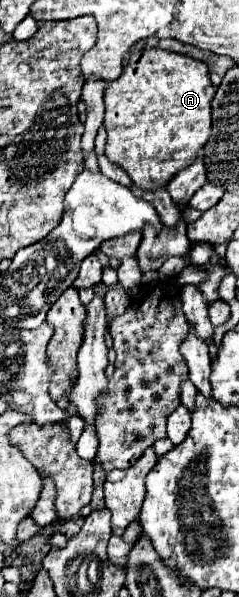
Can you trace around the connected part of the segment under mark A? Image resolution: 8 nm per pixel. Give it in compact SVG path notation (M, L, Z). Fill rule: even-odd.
M161 48L133 50L123 74L109 82L105 88L105 130L107 150L105 156L121 166L133 184L141 190L155 190L165 186L181 168L189 166L203 150L211 134L211 100L215 86L209 80L209 68L205 62L175 54Z

